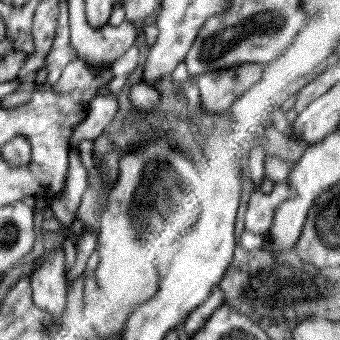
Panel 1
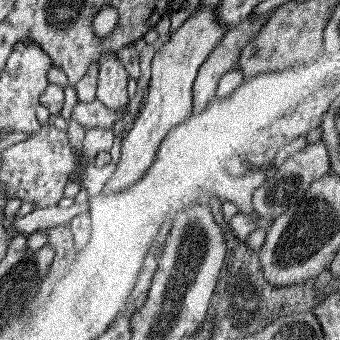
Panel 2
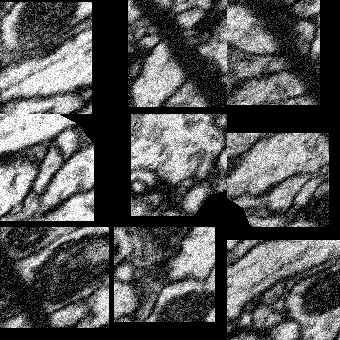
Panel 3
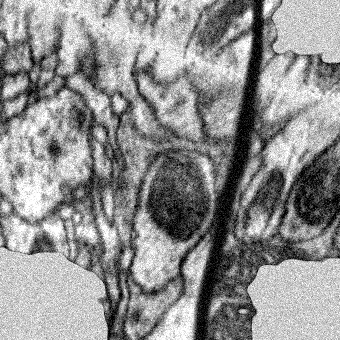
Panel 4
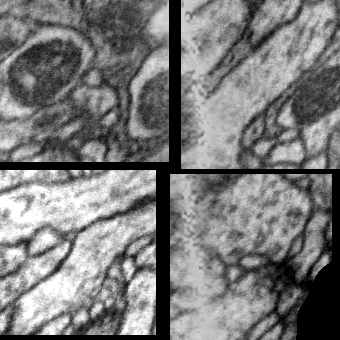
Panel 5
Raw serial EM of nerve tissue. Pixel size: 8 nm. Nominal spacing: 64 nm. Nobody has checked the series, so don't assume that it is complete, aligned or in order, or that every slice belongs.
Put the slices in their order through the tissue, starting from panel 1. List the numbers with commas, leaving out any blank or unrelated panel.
1, 4, 3, 5, 2

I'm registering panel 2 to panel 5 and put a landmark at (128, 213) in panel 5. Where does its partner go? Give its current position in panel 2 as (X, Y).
(153, 148)

